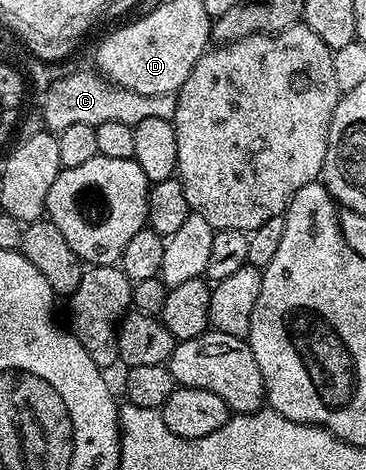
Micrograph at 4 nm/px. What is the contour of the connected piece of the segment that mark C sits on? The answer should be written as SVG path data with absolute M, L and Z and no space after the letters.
M89 70L64 74L49 84L44 94L44 103L40 106L40 114L49 131L58 132L62 128L70 128L70 124L90 124L96 127L98 124L106 124L106 120L118 120L133 127L150 116L158 116L158 120L171 120L174 116L175 94L130 92L121 86L113 86L107 78Z

